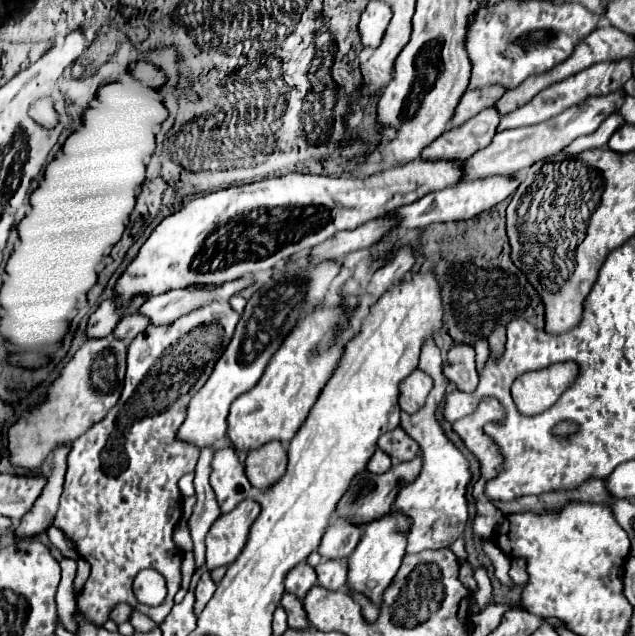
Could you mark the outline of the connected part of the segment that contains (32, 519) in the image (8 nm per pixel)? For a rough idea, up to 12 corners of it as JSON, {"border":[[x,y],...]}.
{"border":[[70,445],[54,449],[42,495],[16,527],[18,539],[46,531],[56,515]]}

